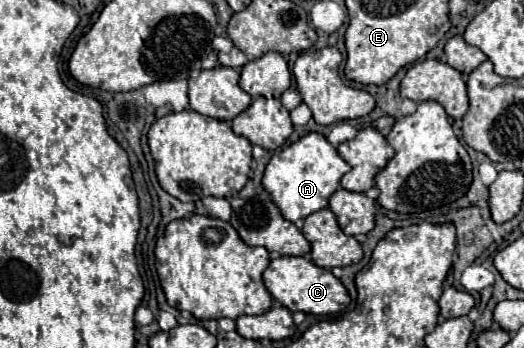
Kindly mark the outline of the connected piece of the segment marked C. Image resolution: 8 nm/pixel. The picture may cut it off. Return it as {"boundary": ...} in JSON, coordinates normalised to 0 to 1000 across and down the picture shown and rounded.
{"boundary":[[[529,739],[502,779],[502,813],[517,853],[532,865],[552,894],[597,899],[597,905],[635,905],[666,876],[666,842],[655,813],[628,779],[605,767],[582,739]]]}

